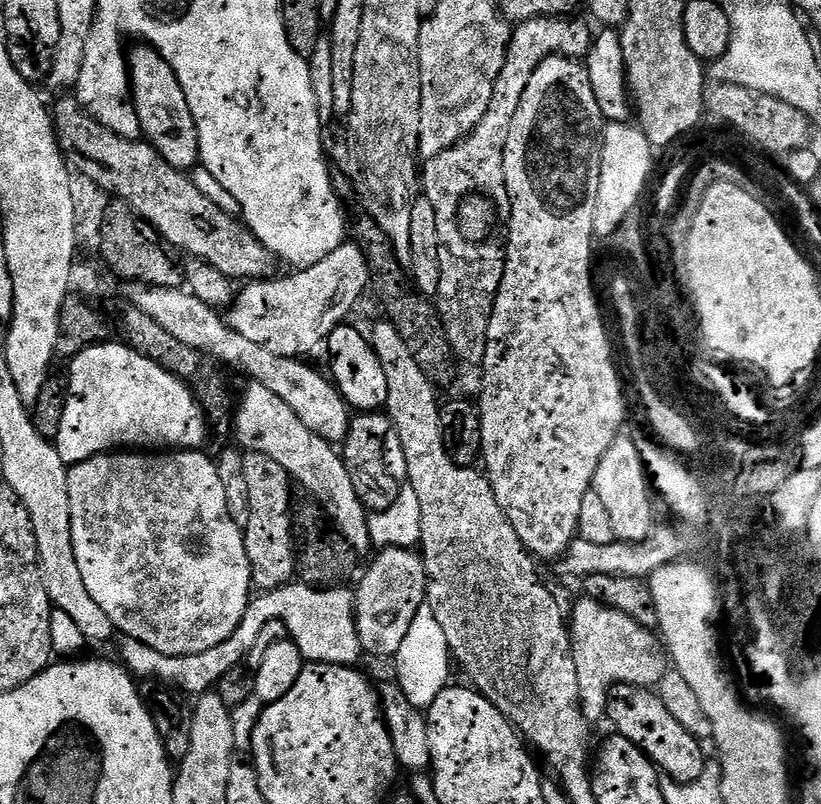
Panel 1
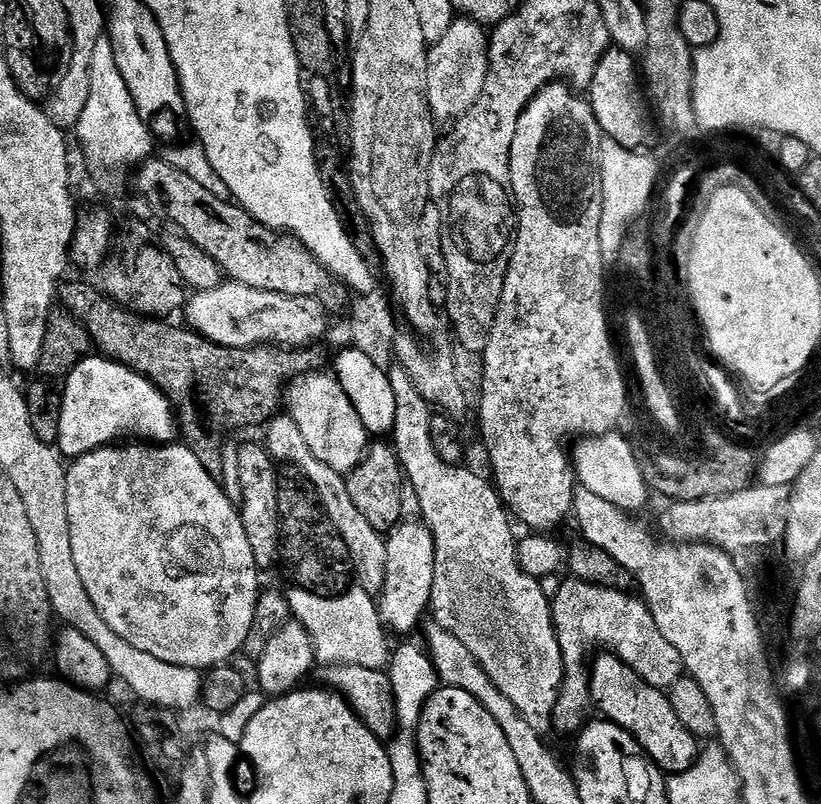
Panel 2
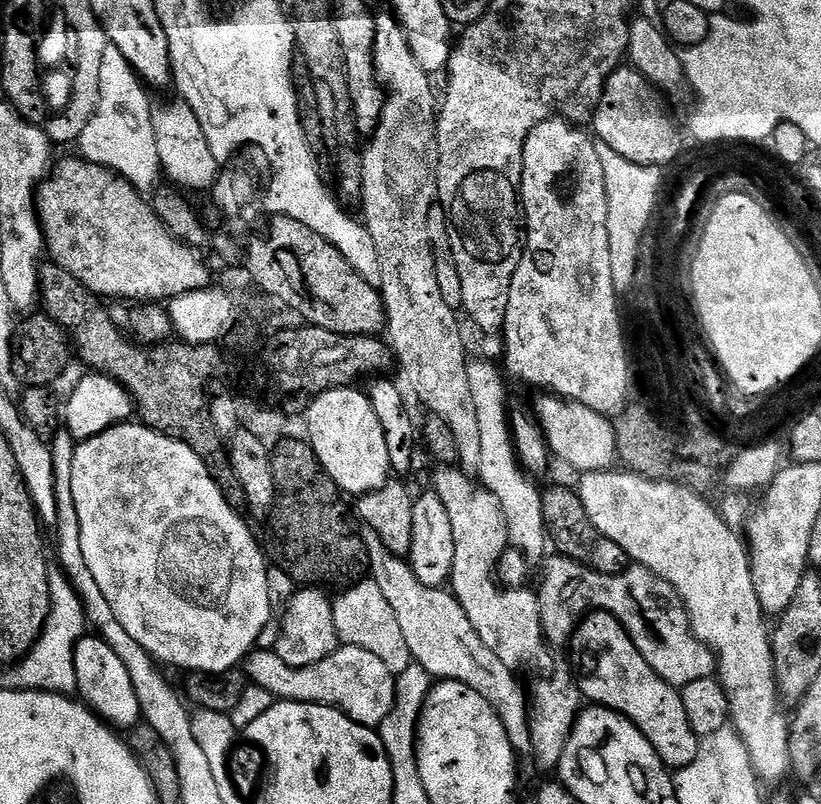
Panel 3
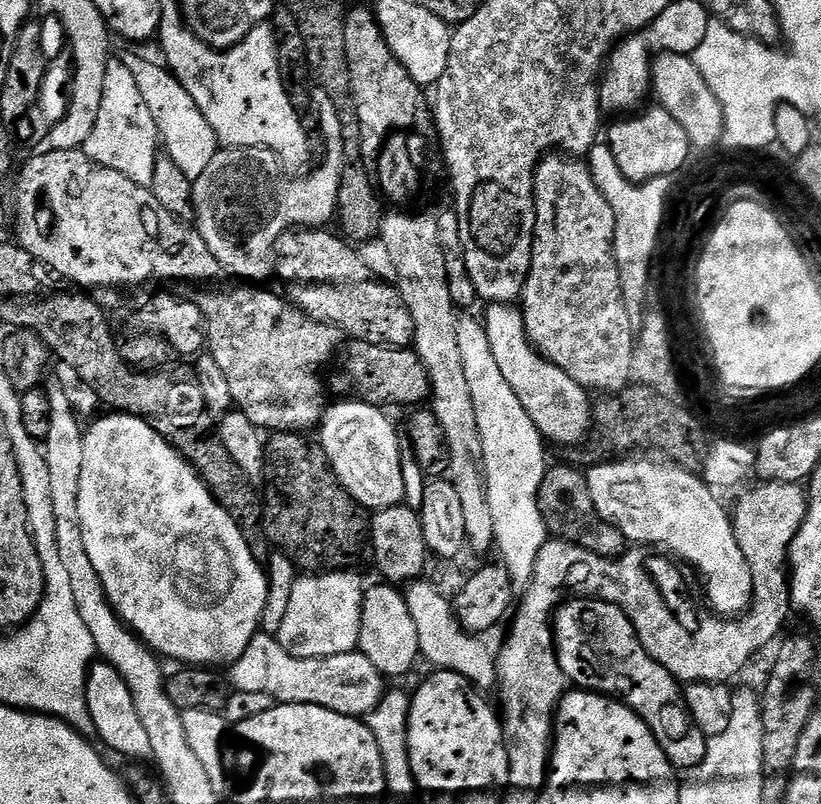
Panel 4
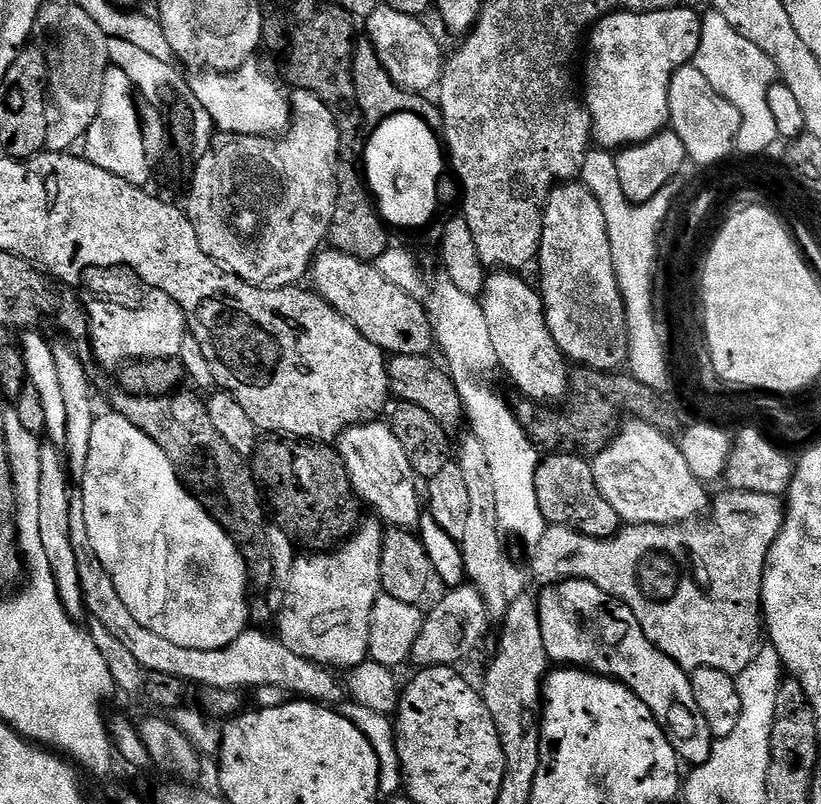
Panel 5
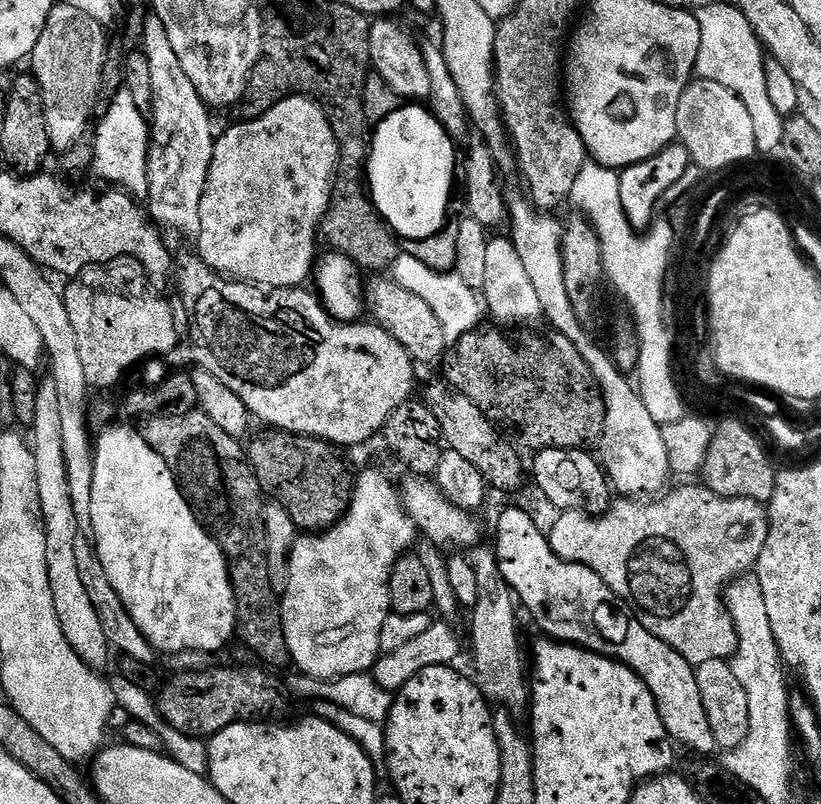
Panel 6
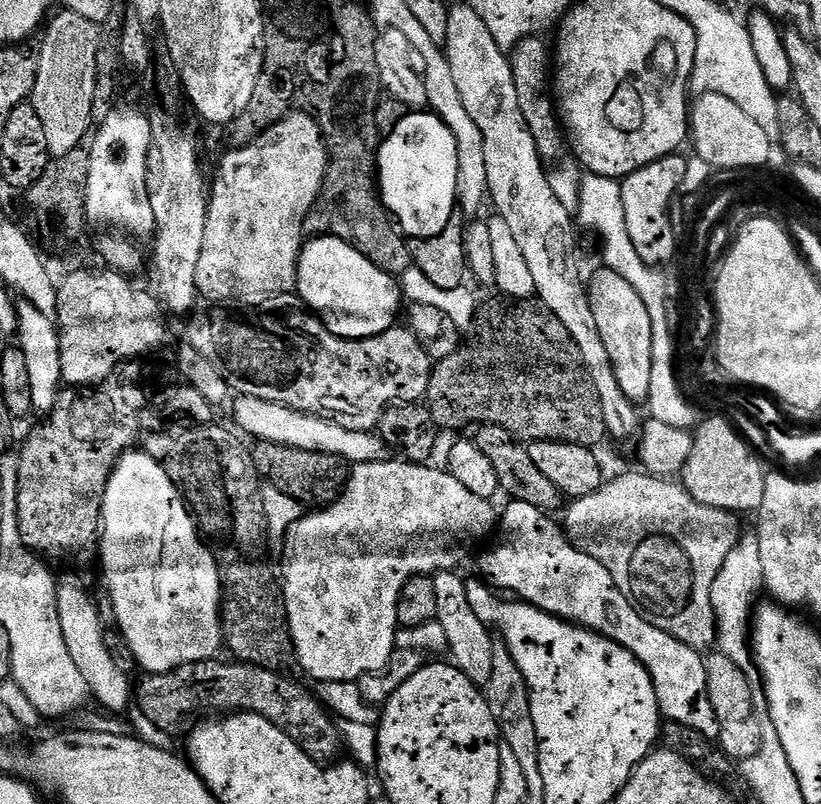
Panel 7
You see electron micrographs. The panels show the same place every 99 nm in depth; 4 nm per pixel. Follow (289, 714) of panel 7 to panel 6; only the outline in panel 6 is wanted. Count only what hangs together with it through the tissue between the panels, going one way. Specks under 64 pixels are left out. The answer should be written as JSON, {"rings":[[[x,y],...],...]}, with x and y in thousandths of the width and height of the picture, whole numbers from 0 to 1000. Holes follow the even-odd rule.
{"rings":[[[255,828],[242,836],[211,840],[210,847],[189,867],[191,883],[203,900],[222,913],[245,918],[264,915],[275,903],[294,898],[312,898],[326,893],[345,878],[343,856],[320,830],[262,831]]]}

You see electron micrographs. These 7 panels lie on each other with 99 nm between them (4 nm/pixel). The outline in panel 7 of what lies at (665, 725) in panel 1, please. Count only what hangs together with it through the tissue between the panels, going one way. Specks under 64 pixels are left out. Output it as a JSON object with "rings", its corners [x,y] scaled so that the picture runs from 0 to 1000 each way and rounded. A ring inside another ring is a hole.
{"rings":[[[624,622],[619,628],[621,628],[620,632],[615,637],[613,633],[607,647],[609,673],[605,674],[600,687],[594,687],[586,694],[583,715],[600,733],[615,731],[619,739],[627,739],[637,750],[649,751],[667,766],[689,771],[719,786],[726,786],[748,797],[753,803],[767,808],[767,813],[772,813],[772,818],[777,818],[777,823],[792,838],[805,892],[809,896],[826,898],[831,903],[840,903],[840,908],[850,908],[850,913],[859,915],[862,922],[871,922],[877,909],[875,893],[870,893],[870,878],[865,878],[865,868],[860,858],[857,816],[849,807],[836,803],[836,799],[826,799],[826,794],[811,789],[811,784],[801,784],[801,779],[787,774],[787,769],[761,744],[758,734],[748,729],[748,719],[743,719],[743,709],[738,709],[733,699],[719,694],[719,689],[698,679],[692,673],[686,655],[678,648],[676,652],[671,647],[674,643],[666,636],[652,632],[644,624],[631,622]]]}

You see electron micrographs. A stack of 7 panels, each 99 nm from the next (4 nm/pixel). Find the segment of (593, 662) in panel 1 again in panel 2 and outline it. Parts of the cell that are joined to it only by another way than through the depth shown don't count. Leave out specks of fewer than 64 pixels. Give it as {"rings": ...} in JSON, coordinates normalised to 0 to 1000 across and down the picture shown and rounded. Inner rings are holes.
{"rings":[[[692,719],[692,723],[671,743],[672,767],[680,796],[687,810],[687,854],[677,874],[676,904],[702,913],[724,891],[721,874],[721,838],[719,822],[727,810],[726,796],[732,807],[762,823],[792,853],[817,858],[821,848],[834,840],[833,820],[826,808],[811,799],[793,755],[778,740],[754,731],[739,731],[713,721]],[[716,781],[726,781],[726,796]],[[722,810],[722,811],[721,811]],[[717,820],[717,821],[716,821]]]}

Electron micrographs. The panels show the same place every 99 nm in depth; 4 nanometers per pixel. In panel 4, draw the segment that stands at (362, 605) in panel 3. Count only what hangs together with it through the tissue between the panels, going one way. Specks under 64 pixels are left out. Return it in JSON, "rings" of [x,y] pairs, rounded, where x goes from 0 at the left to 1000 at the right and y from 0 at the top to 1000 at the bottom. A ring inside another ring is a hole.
{"rings":[[[462,724],[447,733],[441,754],[441,774],[438,775],[438,800],[436,810],[470,843],[492,841],[507,821],[513,820],[509,803],[509,782],[504,780],[504,769],[499,769],[499,756],[492,748],[492,736],[486,730],[471,724]]]}

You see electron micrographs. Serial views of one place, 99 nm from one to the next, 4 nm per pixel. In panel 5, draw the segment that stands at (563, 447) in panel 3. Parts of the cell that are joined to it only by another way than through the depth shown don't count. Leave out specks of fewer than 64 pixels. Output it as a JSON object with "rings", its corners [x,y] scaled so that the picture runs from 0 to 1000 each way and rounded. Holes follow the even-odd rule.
{"rings":[[[604,336],[591,347],[587,377],[592,391],[592,407],[597,410],[597,425],[602,425],[602,440],[608,461],[614,461],[624,471],[625,480],[635,488],[632,491],[637,496],[667,505],[677,500],[672,498],[686,499],[691,494],[694,453],[682,439],[681,430],[670,415],[663,394],[663,376],[657,362],[649,354],[647,358],[633,343],[637,342],[621,336]]]}

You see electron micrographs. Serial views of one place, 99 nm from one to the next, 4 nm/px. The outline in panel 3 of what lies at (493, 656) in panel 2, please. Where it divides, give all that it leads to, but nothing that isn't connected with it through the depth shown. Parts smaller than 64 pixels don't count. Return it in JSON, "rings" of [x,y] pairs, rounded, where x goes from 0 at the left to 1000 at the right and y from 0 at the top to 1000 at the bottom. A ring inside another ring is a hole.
{"rings":[[[536,580],[530,583],[529,611],[548,639],[548,654],[553,658],[553,704],[548,718],[548,735],[568,759],[572,779],[625,833],[633,831],[667,831],[672,826],[672,811],[658,767],[658,743],[647,730],[616,731],[607,720],[611,689],[621,679],[619,646],[607,619],[586,604],[571,588],[555,580]]]}

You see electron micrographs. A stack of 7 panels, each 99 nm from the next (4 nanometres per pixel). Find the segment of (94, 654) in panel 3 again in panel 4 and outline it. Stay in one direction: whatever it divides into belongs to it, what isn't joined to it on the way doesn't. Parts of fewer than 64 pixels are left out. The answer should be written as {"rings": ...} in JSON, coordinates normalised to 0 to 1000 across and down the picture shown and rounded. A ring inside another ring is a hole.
{"rings":[[[118,822],[108,830],[105,856],[106,882],[114,898],[116,914],[124,920],[123,927],[135,935],[146,937],[152,944],[180,948],[185,945],[183,917],[169,897],[163,868],[158,864],[152,846],[136,828],[127,822]]]}

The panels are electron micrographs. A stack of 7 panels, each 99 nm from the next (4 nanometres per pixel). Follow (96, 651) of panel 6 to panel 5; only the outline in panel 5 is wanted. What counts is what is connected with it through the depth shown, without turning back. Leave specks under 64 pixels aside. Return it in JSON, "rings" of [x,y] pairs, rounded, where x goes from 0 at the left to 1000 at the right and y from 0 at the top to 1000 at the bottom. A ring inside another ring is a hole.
{"rings":[[[54,550],[49,553],[51,570],[50,617],[48,617],[46,660],[51,669],[51,680],[56,684],[56,695],[61,699],[61,709],[66,714],[66,724],[71,729],[71,744],[80,759],[80,764],[90,772],[101,772],[105,766],[100,724],[95,719],[95,694],[90,694],[90,679],[85,674],[85,619],[89,608],[83,608],[84,591],[80,588],[80,575],[69,553]]]}

